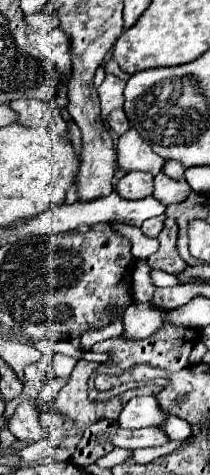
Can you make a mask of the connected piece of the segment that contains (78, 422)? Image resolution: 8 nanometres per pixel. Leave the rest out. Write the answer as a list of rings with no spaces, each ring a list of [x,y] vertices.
[[[79,360],[71,372],[69,384],[59,392],[53,404],[59,412],[65,412],[71,420],[75,420],[75,428],[79,430],[85,430],[89,424],[103,418],[117,420],[119,412],[133,396],[149,394],[149,386],[139,386],[107,400],[89,400],[87,382],[89,382],[91,372],[95,372],[99,365],[97,362]]]

